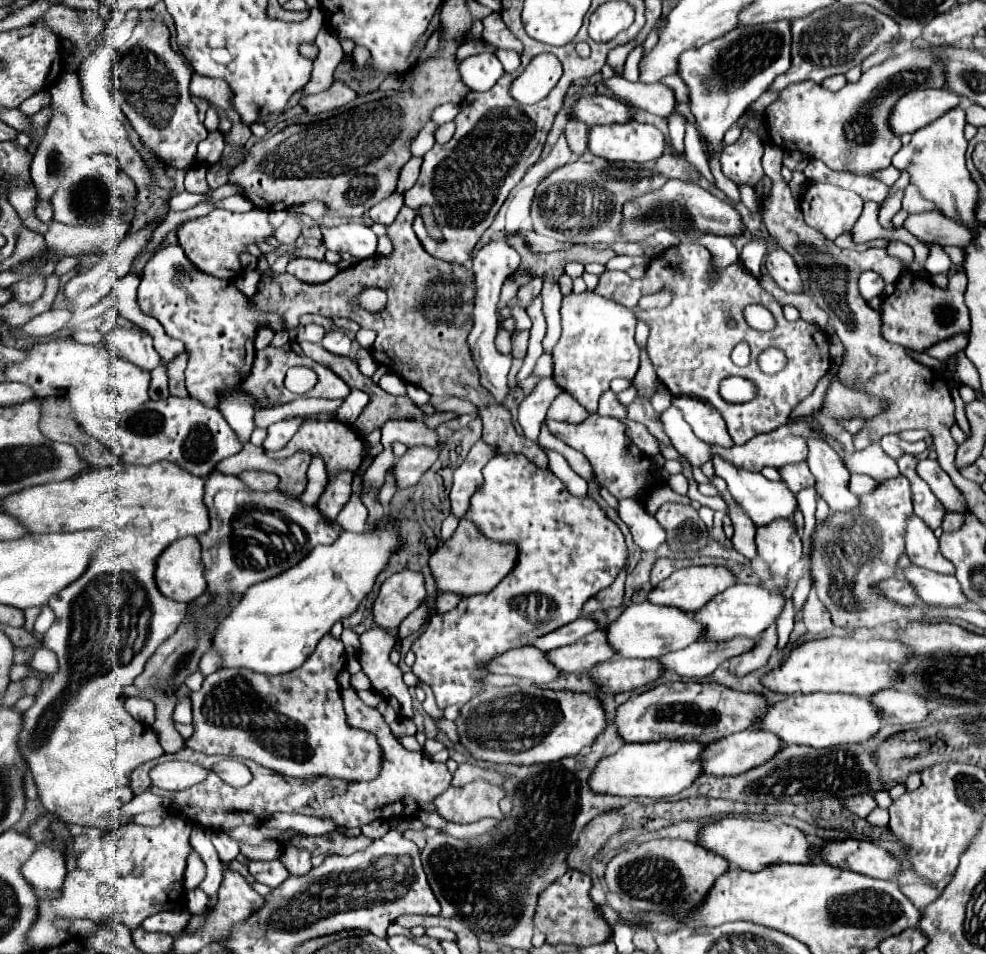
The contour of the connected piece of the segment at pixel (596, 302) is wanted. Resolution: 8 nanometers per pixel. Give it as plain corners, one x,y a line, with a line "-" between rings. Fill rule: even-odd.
595,291
569,293
561,303
561,339
551,351
553,379
581,403
589,415
597,413
599,397
609,389
611,379
633,379
639,369
639,347
635,343
637,311
623,307
621,303
601,297

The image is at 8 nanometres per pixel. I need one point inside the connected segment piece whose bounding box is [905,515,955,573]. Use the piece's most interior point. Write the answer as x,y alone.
921,545

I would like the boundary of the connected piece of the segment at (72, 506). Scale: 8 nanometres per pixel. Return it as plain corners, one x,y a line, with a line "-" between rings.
159,461
159,463
147,465
147,467
145,465
109,465
109,467
101,467
101,469
99,467
91,467
91,471
83,471
79,475
71,477
71,479
59,481
59,483
37,485
37,487
13,493
13,495
5,497
5,501
1,501
1,507
7,513
13,513
29,529
29,533
57,533
57,531
77,531
77,529
103,529
107,533
107,545
101,545
101,549
97,551
97,555
93,555
93,563
89,563
89,571
85,571
85,575
81,575
81,579
77,579
77,583
71,583
69,587
65,587
65,591
59,591
57,595
53,595
53,599
49,599
49,607
53,607
57,619
49,627
49,631
45,633
43,645
57,655
57,659
59,659
59,671
55,675
51,675
49,679
43,681
43,687
37,693
35,705
29,711
25,711
25,717
23,717
21,753
23,753
25,761
29,763
29,769
33,771
33,777
35,777
35,783
37,783
37,789
39,789
39,799
41,799
43,807
49,813
61,815
61,819
65,823
77,823
77,825
97,827
101,828
104,832
109,832
109,827
113,827
109,813
121,809
125,803
129,803
135,797
133,791
131,791
131,787
129,787
129,775
131,775
131,771
135,767
139,767
139,765
143,765
147,761
153,761
153,759
157,759
157,757
161,757
165,753
163,747
159,745
157,733
149,725
145,729
143,723
135,721
125,711
125,707
123,707
123,701
125,701
123,687
133,685
133,679
143,673
145,663
149,661
149,657
157,651
157,647
165,639
169,639
177,631
181,619
185,619
185,607
187,607
187,603
179,603
179,601
167,599
157,589
155,567
157,567
157,557
173,541
177,541
181,537
187,537
187,535
201,535
201,533
209,531
209,511
207,511
205,501
203,501
203,493
205,493
203,485
205,485
205,479
191,475
189,471
177,467
171,461

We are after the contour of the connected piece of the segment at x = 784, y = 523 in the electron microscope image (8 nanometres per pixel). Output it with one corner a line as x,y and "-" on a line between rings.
775,519
757,527
757,553
769,563
775,587
785,591
787,567
801,559
801,539
791,519

